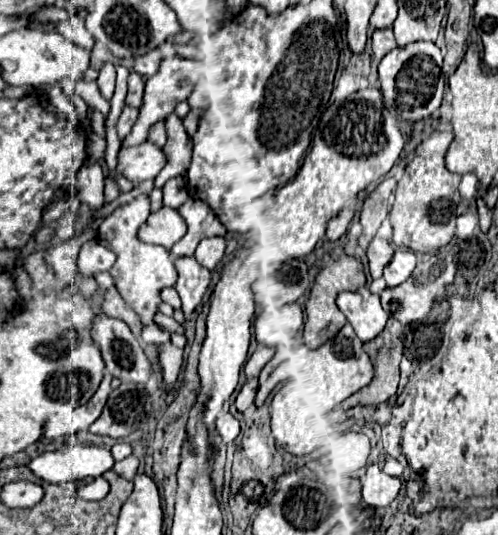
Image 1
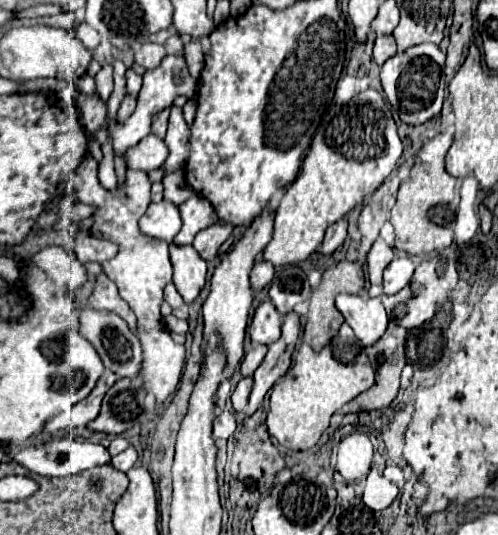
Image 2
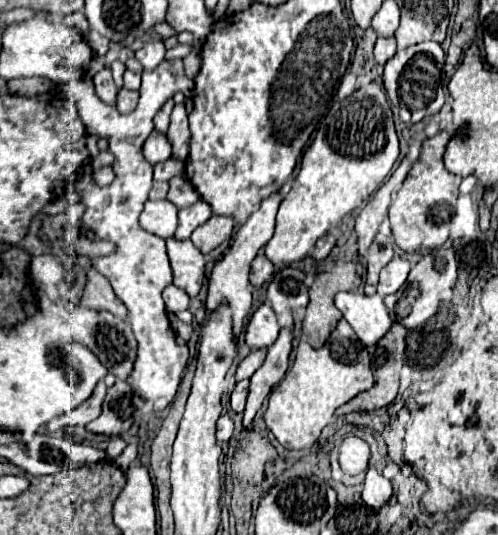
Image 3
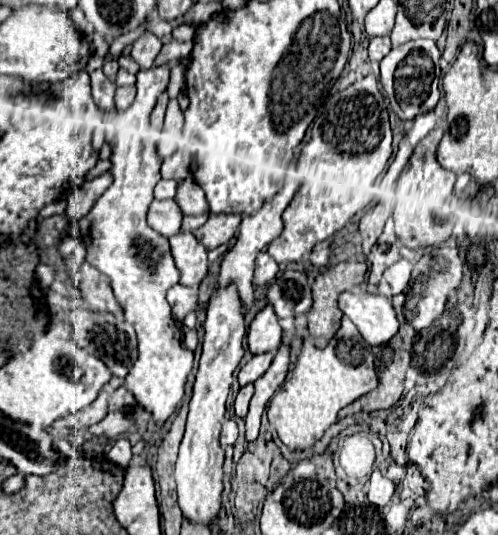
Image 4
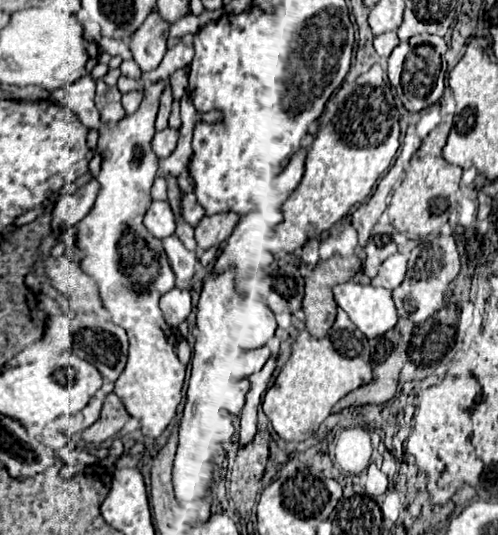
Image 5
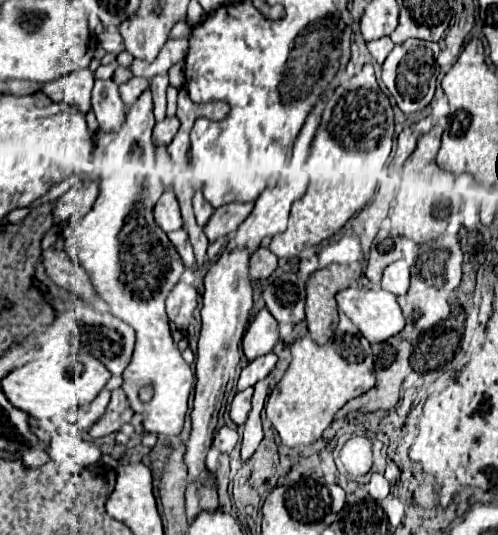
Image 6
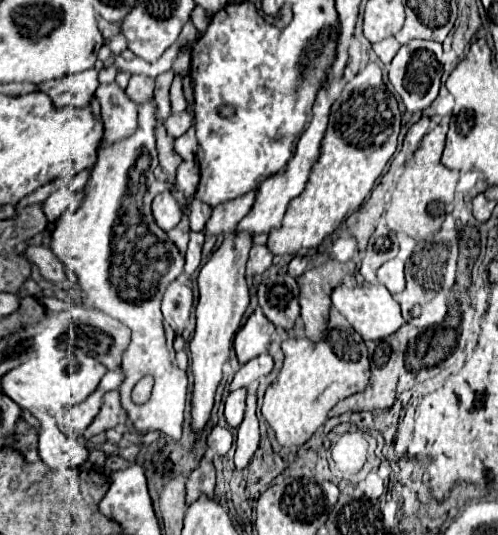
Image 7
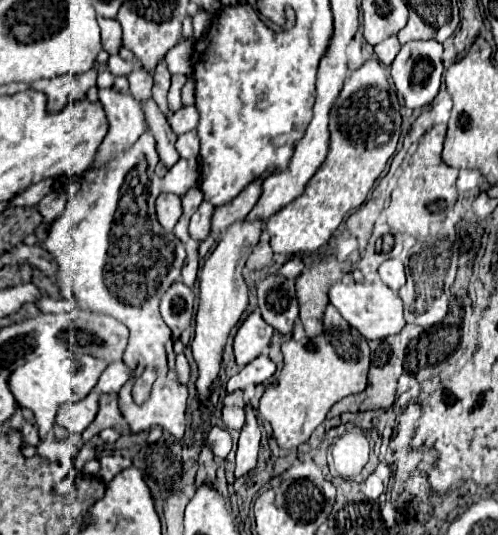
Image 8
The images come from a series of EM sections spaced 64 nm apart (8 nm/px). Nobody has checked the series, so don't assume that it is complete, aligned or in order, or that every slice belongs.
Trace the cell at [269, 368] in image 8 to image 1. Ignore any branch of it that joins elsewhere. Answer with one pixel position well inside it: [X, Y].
[260, 359]

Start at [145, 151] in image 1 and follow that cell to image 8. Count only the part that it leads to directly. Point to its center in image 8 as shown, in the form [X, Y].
[186, 120]

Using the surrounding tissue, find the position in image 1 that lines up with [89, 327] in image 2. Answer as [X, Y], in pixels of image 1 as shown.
[90, 332]

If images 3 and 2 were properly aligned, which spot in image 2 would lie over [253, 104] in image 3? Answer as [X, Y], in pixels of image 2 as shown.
[253, 104]

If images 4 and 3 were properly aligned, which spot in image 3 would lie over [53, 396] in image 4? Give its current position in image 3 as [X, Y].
[48, 395]

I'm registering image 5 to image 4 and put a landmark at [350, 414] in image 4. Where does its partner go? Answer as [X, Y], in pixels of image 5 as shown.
[347, 407]

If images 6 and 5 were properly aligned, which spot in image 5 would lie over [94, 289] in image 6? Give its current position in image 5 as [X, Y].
[87, 294]

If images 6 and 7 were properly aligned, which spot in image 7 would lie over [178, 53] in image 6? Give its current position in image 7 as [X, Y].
[183, 54]

